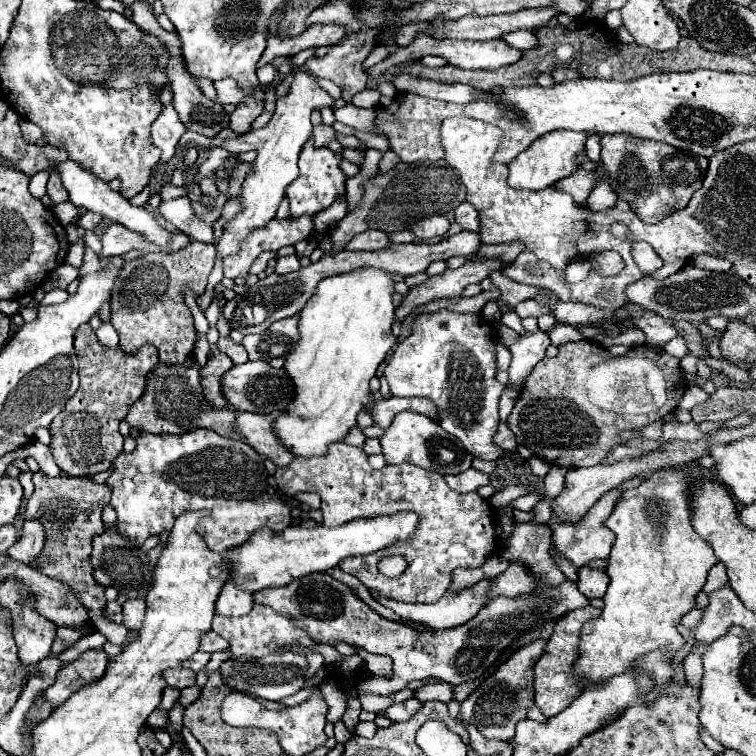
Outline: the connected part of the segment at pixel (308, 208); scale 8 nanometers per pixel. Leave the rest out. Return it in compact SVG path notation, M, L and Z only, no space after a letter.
M308 139L304 143L302 153L300 153L300 161L298 161L300 175L296 181L292 181L288 185L288 191L286 191L292 215L316 215L318 211L330 207L336 201L336 197L346 191L344 183L348 177L340 169L340 161L342 161L340 153L334 153L328 147L314 147L312 139Z

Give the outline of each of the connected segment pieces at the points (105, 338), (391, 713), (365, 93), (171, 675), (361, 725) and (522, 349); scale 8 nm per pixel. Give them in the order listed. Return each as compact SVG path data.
M102 321L102 325L96 329L96 335L98 335L100 343L104 343L106 347L116 347L118 345L118 333L110 325L110 321Z
M412 697L412 699L404 701L404 703L394 703L392 707L388 707L386 715L388 715L390 721L404 721L406 723L408 719L412 719L412 715L416 715L416 711L420 711L422 705L424 705L422 701Z
M366 87L353 97L352 104L362 108L372 108L379 104L380 96L377 90Z
M184 667L168 669L164 673L164 679L166 679L166 683L170 687L176 687L176 689L184 689L184 687L196 685L196 673L192 669L184 669Z
M359 722L355 729L355 734L364 738L371 738L375 735L378 727L374 722Z
M536 329L534 333L526 331L524 335L518 335L516 343L508 347L512 353L510 363L510 385L524 385L524 379L532 373L536 363L546 357L546 347L550 345L550 337L546 331Z

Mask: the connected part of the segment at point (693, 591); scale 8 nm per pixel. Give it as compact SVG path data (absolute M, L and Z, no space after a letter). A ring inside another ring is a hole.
M664 469L654 471L646 477L636 489L622 493L616 503L614 513L606 519L606 525L614 531L616 541L608 559L606 573L610 577L608 591L604 595L604 609L598 619L584 623L580 633L578 659L574 663L574 675L584 679L582 689L592 687L592 683L604 683L614 675L622 673L640 673L638 683L640 691L652 687L652 679L644 675L638 667L638 659L652 651L678 651L686 641L678 631L680 619L696 607L696 595L702 591L710 567L718 561L712 547L696 535L690 525L690 507L688 507L688 489L692 487L692 477L682 469Z

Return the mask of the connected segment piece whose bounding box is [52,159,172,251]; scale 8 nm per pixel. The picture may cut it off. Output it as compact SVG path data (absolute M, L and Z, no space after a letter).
M66 159L66 161L58 163L58 165L52 165L52 171L56 171L56 173L60 175L64 187L68 189L70 201L72 201L74 205L84 207L84 209L94 211L94 213L100 213L102 217L108 217L108 219L112 219L112 221L128 227L130 231L136 231L136 233L140 231L140 235L144 235L148 241L152 241L152 243L160 245L164 251L168 251L168 241L170 241L170 237L172 237L170 229L162 227L160 221L158 221L152 213L148 213L144 207L134 207L134 205L130 205L128 199L124 199L120 193L112 191L112 189L108 187L108 183L104 183L100 177L92 175L86 167L82 167L82 165L76 163L74 159Z

